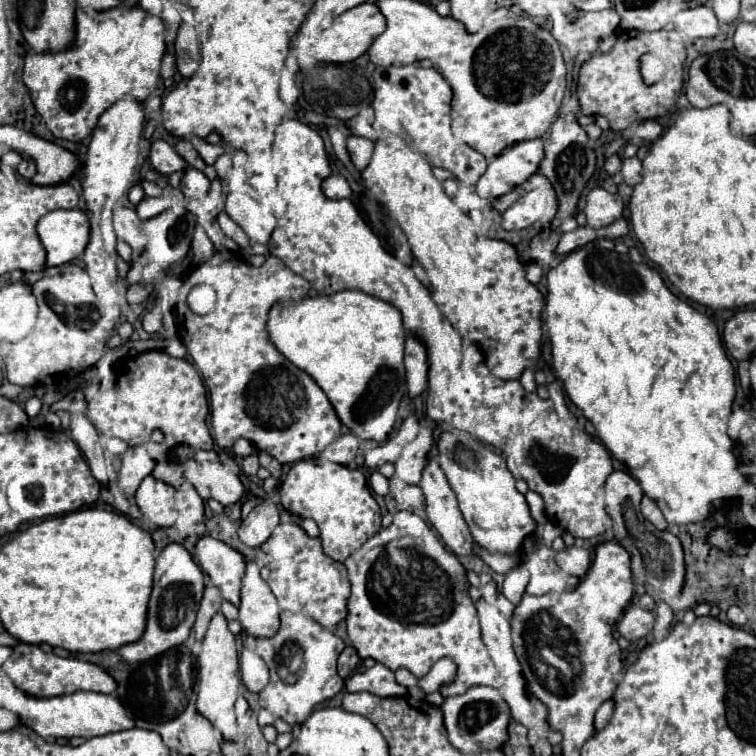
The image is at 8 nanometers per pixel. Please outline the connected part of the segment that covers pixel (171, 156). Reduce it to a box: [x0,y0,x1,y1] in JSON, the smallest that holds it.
[149,138,185,174]

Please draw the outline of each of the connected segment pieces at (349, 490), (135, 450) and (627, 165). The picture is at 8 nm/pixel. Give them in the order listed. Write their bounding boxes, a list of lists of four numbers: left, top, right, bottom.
[[279,458,381,562],[119,444,157,496],[621,158,641,186]]

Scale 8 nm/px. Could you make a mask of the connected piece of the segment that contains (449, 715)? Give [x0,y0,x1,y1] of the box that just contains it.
[439,686,509,752]

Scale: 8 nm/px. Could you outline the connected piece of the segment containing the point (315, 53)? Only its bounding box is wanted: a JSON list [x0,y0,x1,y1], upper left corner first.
[309,4,385,62]

